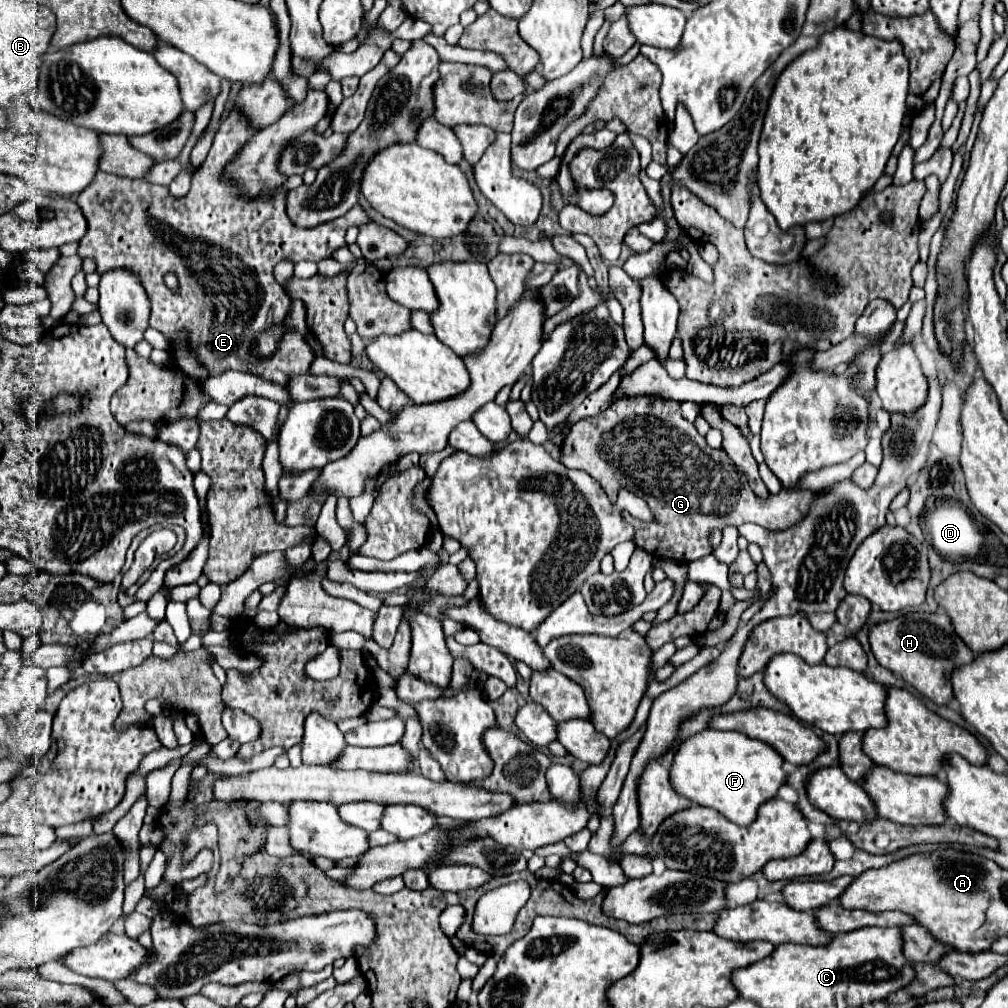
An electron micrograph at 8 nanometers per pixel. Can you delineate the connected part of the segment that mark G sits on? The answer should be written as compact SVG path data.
M649 396L617 400L609 410L579 420L563 440L561 464L567 468L585 470L599 482L611 502L617 502L617 494L623 490L623 486L627 486L627 490L635 490L635 494L639 494L639 498L643 498L655 514L655 522L637 522L637 518L631 518L629 514L629 524L635 526L633 540L637 548L643 548L657 558L671 558L683 564L711 554L711 544L707 540L711 528L723 530L729 524L741 526L743 522L753 522L767 530L785 530L807 514L809 502L813 498L811 490L781 490L779 494L759 498L749 488L747 478L735 470L735 464L727 458L727 454L723 450L711 448L695 430L695 426L681 416L679 402Z

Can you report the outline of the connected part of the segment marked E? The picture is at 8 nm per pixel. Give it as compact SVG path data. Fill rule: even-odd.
M231 110L227 120L215 134L207 160L193 174L191 190L183 198L171 196L167 186L155 186L145 180L129 180L107 172L97 172L93 182L77 198L77 204L83 210L89 224L87 234L79 242L79 254L95 258L97 272L113 268L129 268L141 276L141 282L147 288L151 300L149 324L167 336L171 352L179 350L181 346L187 346L197 356L199 364L207 370L209 376L219 376L223 374L223 370L239 370L275 382L279 386L287 386L289 378L293 378L295 374L309 374L309 368L315 360L315 354L307 344L307 340L303 338L303 334L293 328L285 328L279 348L271 356L259 358L251 350L253 338L259 332L265 332L273 326L283 326L291 310L291 300L287 300L285 290L273 278L273 266L283 258L291 262L299 260L319 262L321 258L331 256L333 250L345 246L345 230L349 226L361 226L369 222L369 218L363 212L363 208L355 204L341 218L305 230L289 222L285 214L287 192L283 188L279 186L263 188L253 198L239 196L239 186L235 186L235 180L227 176L225 166L229 166L229 162L237 156L237 152L257 132L259 128L253 128L249 116L245 116L241 110ZM167 274L177 276L179 280L177 290L165 286L163 278ZM179 332L187 332L187 340L179 340Z

